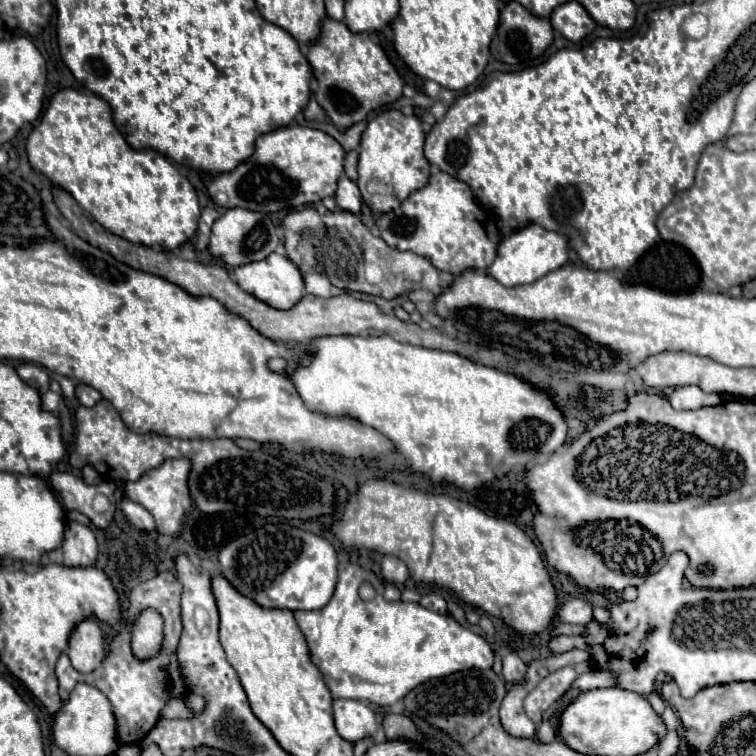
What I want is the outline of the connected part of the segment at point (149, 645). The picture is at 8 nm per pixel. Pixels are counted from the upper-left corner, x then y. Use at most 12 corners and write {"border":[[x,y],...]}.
{"border":[[146,609],[132,627],[132,649],[144,659],[160,651],[162,617]]}

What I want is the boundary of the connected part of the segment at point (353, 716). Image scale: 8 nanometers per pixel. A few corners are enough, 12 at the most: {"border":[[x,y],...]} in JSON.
{"border":[[334,701],[334,723],[350,743],[378,729],[372,707]]}

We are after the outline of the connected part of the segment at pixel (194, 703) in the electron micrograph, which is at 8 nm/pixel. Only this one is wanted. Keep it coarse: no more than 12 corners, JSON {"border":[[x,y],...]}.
{"border":[[190,693],[186,705],[198,715],[206,707],[206,699]]}

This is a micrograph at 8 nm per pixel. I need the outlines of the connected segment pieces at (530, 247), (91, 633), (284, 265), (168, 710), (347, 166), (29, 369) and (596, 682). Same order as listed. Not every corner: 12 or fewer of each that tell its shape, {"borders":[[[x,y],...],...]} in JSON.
{"borders":[[[528,225],[502,239],[488,273],[532,283],[568,261],[568,237]],[[96,619],[76,623],[68,657],[80,673],[104,659],[104,641]],[[286,255],[238,265],[246,293],[290,309],[302,297],[302,275]],[[180,699],[164,707],[164,719],[192,719],[192,713]],[[346,153],[344,173],[348,179],[356,181],[358,153]],[[34,363],[16,367],[20,379],[40,393],[48,391],[48,373]],[[588,671],[576,677],[572,689],[614,687],[616,679],[604,671]]]}

